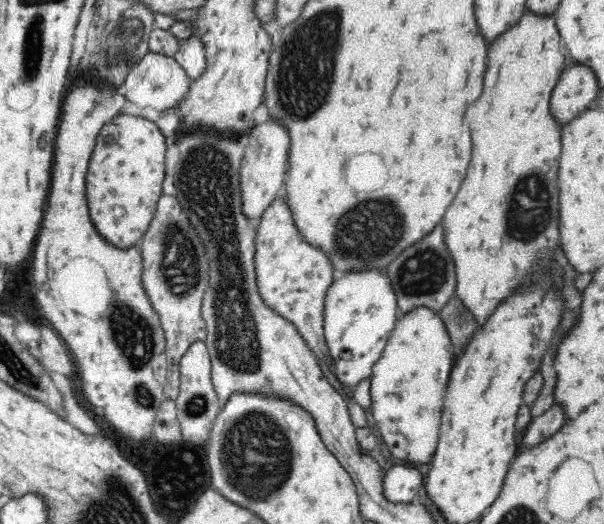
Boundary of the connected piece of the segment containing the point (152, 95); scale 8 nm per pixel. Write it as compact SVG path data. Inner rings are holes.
M148 52L130 71L119 90L128 101L140 107L154 107L162 114L175 107L184 99L191 79L184 68L173 58L160 53Z

